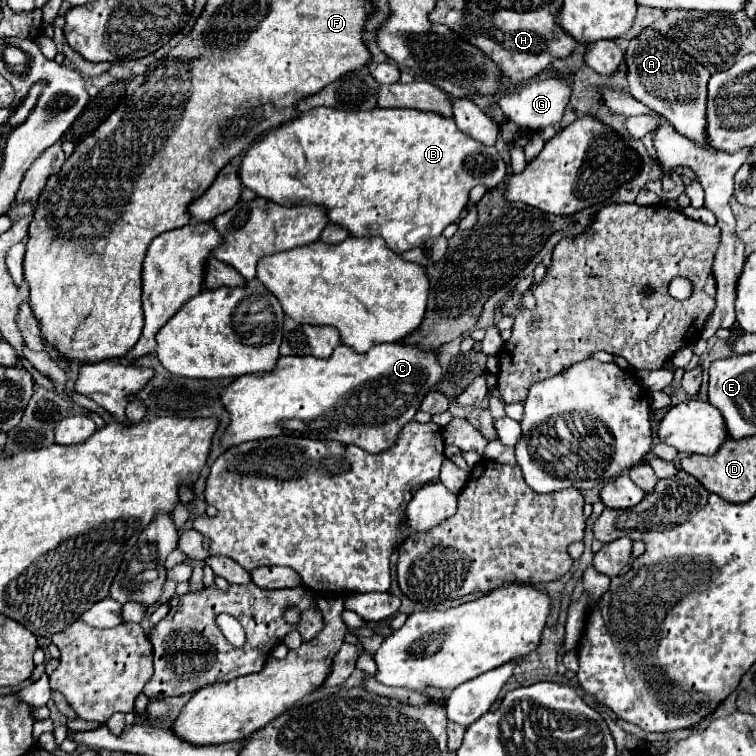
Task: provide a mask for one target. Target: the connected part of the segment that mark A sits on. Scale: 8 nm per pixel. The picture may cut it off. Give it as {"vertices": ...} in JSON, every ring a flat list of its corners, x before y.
{"vertices":[[643,30,637,38,629,42,627,54,629,68,629,88,631,96,645,106,651,106,657,114,671,122,679,134,691,138,691,142,703,142,703,146,711,146,707,142,707,82,709,70,695,62,689,54,685,54,675,42,669,42,655,34,653,30]]}

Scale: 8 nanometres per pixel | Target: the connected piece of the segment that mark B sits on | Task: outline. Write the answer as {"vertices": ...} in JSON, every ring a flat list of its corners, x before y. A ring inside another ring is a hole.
{"vertices":[[315,108,309,110,307,114,299,114,295,120,271,130,269,134,265,134,259,142,255,142,243,156,241,162,241,170,239,170,239,178,243,182,245,188,251,188,257,196,279,202,283,206,295,206,303,202,309,204,323,204,327,208,327,216,331,222,343,226,349,230,351,236,371,236,377,234,387,242,387,248,393,250,395,254,403,254,419,244,423,244,427,238,435,238,441,236,441,232,445,230,445,226,449,226,451,222,455,222,463,210,463,206,467,204,467,196,469,190,477,184,485,186,485,188,495,188,499,182,503,182,507,178,507,164,503,162,501,154,497,152,495,146,485,146,481,142,477,142,475,138,471,138,469,134,461,132,455,124,455,118,439,118,439,114,423,114,419,110,385,110,385,108,373,108,373,110,365,110,365,112,341,112,341,110,331,110,331,108],[409,232,419,232,417,236,409,236]]}

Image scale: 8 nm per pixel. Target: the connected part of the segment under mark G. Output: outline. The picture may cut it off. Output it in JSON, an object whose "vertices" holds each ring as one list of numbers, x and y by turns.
{"vertices":[[545,78,545,80,535,80,521,90,509,92,507,96,499,98,499,108,507,116,507,120,519,124,525,130,537,130,543,126,553,126,561,120,569,100,571,100,573,88,571,82,563,82,563,78]]}

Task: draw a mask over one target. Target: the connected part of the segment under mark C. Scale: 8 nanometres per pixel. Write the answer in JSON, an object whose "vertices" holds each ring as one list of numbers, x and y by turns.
{"vertices":[[401,342,373,346,365,354,357,354,351,346,339,344,331,358,319,360,313,356,281,356,275,370,263,374,245,374,237,378,221,400,231,414,231,424,223,434,225,446,237,446,249,440,263,440,273,436,301,436,315,440,337,440,355,444,367,452,379,454,395,444,401,428,415,418,423,398,441,380,439,356,433,350,415,350]]}

